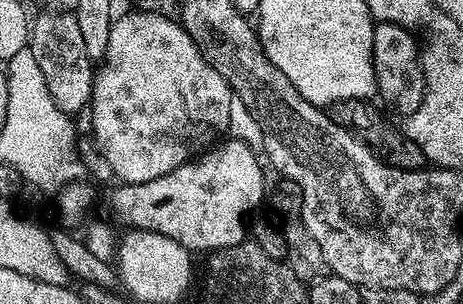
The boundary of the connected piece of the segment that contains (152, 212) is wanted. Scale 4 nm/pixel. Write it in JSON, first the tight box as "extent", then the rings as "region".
{"extent":[115,139,265,251],"region":[[[227,139],[224,145],[216,144],[214,147],[208,148],[204,157],[196,159],[188,159],[184,165],[178,165],[173,171],[169,171],[165,175],[161,175],[157,179],[149,179],[140,185],[129,185],[126,183],[116,184],[115,189],[115,213],[121,220],[127,224],[127,227],[134,229],[149,229],[154,233],[165,234],[167,237],[173,238],[177,243],[181,243],[188,251],[196,251],[195,249],[207,249],[206,251],[214,251],[216,249],[228,249],[234,245],[239,245],[245,240],[249,233],[249,218],[247,219],[247,212],[250,209],[259,209],[263,204],[263,192],[265,184],[263,184],[263,169],[259,166],[256,150],[250,149],[245,143],[236,141],[234,139]]]}

